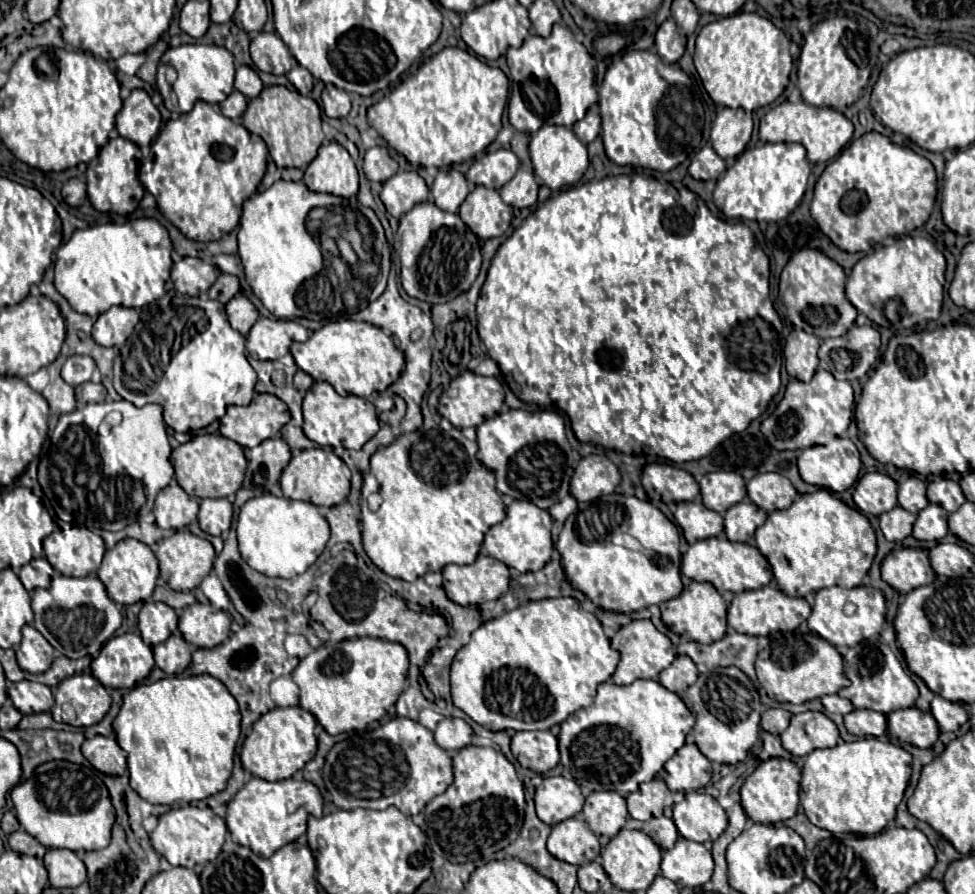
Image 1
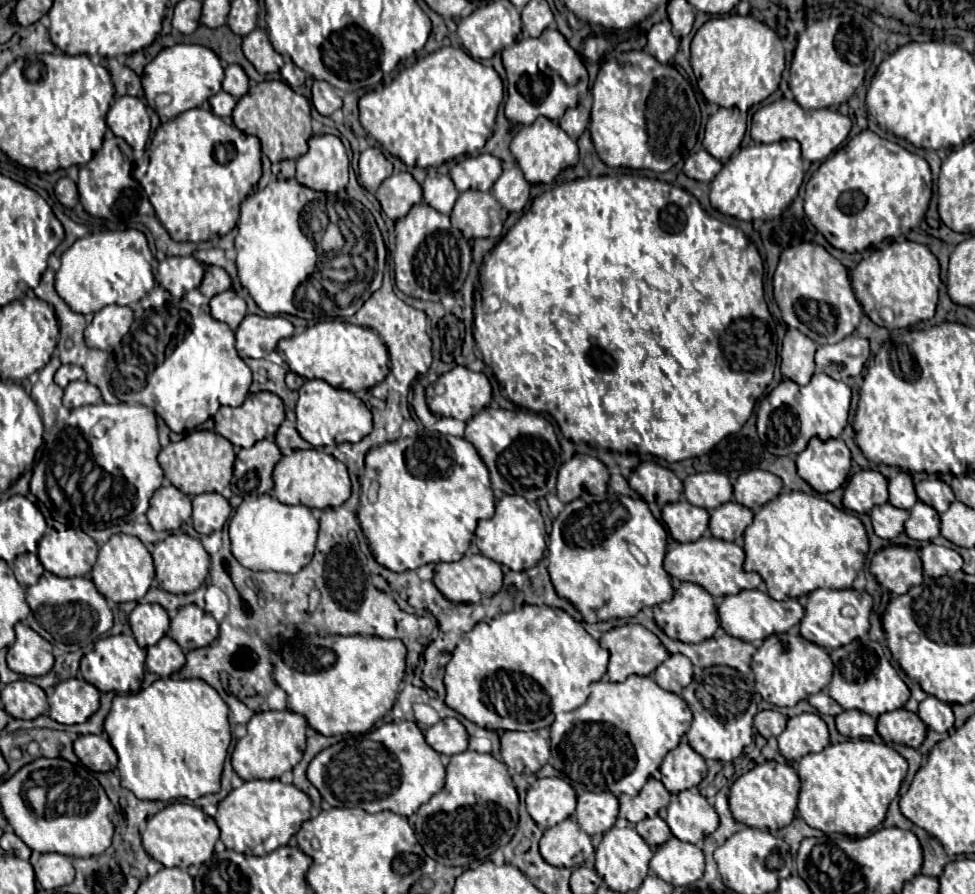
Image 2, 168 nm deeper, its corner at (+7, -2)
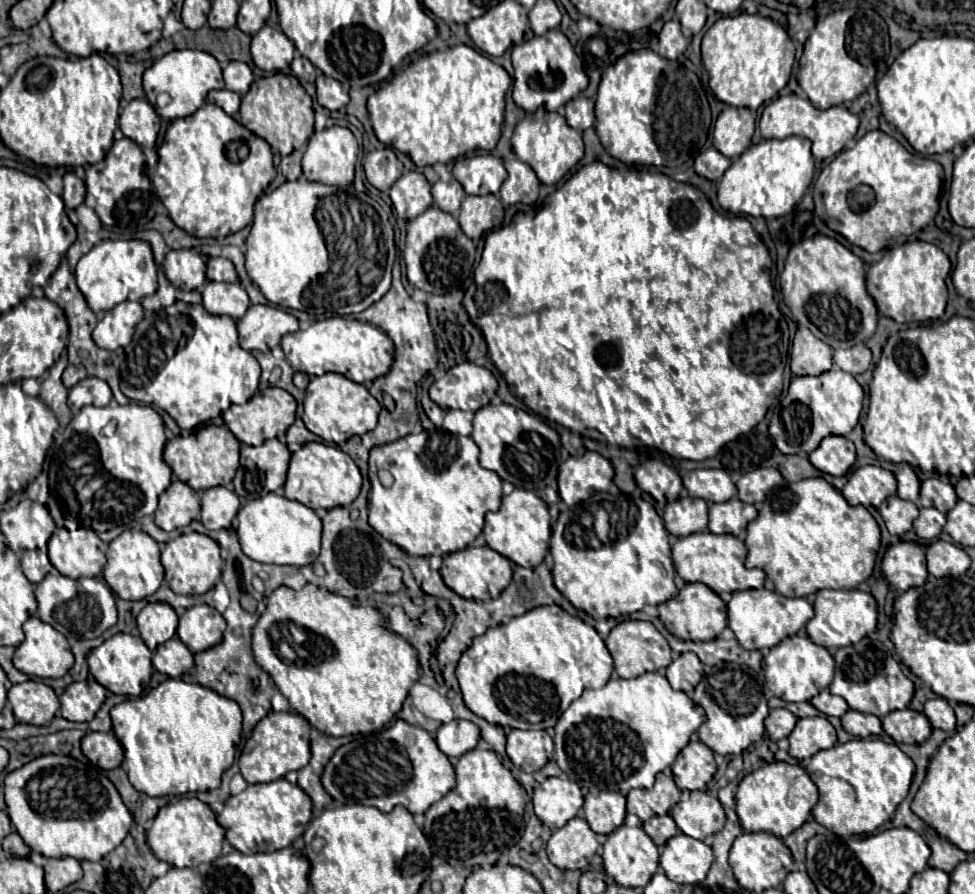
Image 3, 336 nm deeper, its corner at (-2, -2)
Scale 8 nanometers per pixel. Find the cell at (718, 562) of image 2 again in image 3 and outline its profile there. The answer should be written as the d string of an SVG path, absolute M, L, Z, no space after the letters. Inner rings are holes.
M697 532L685 538L679 538L673 544L673 564L677 574L685 582L703 582L713 592L735 592L761 588L765 580L765 572L759 568L747 570L743 564L743 556L747 556L747 548L733 534L713 534L713 532Z

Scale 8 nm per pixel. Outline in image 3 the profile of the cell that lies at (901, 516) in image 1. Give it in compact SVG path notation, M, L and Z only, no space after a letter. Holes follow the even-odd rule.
M889 496L881 506L879 506L879 514L885 520L885 526L889 530L889 534L905 534L907 530L913 528L913 520L919 514L919 508L909 502L909 500L901 500L897 496Z

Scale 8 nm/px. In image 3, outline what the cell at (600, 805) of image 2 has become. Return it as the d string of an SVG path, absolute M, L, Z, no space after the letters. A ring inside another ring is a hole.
M595 790L585 796L583 810L593 832L611 834L625 820L625 796Z

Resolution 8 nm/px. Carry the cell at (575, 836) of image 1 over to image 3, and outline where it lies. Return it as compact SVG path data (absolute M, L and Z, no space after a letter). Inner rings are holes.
M571 818L563 828L555 830L547 842L547 856L561 870L587 868L597 850L597 834L593 834L583 818Z

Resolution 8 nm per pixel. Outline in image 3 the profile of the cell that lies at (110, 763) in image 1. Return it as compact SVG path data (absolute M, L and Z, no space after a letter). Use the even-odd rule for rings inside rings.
M87 732L81 740L81 750L103 770L117 768L123 762L123 748L113 732Z

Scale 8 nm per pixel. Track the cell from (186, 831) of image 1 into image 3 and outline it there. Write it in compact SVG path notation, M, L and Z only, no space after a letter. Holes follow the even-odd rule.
M181 798L175 804L163 806L147 830L147 844L153 854L175 868L197 868L201 862L213 862L221 854L223 840L225 830L211 808L197 798Z

